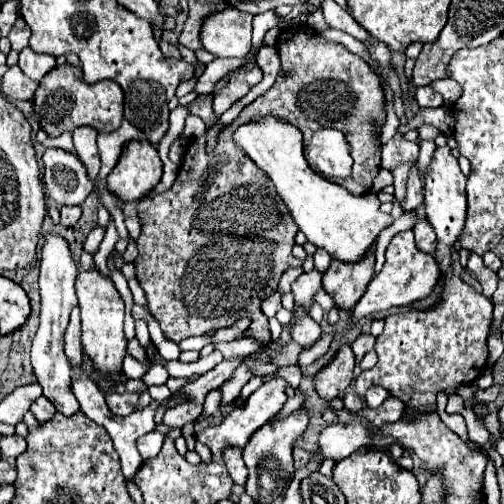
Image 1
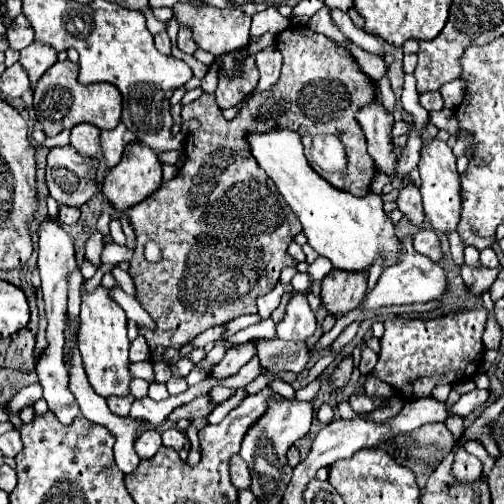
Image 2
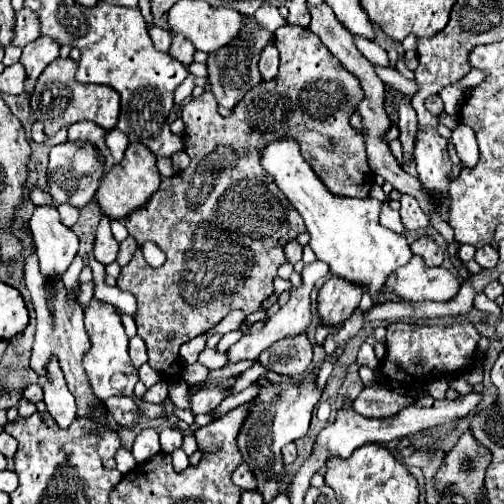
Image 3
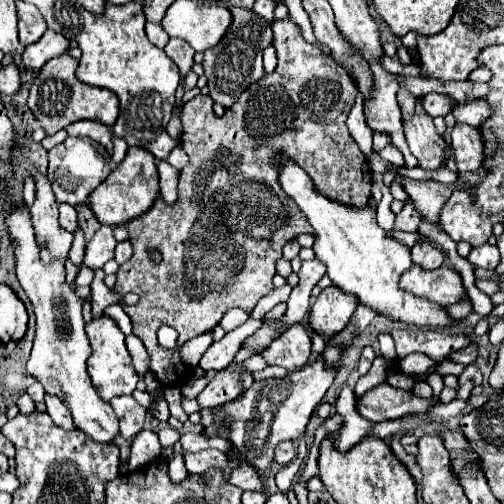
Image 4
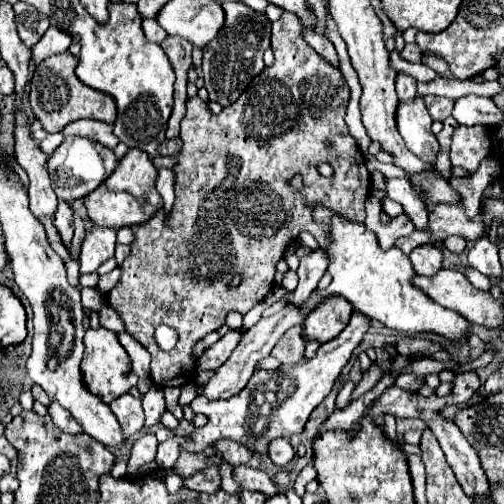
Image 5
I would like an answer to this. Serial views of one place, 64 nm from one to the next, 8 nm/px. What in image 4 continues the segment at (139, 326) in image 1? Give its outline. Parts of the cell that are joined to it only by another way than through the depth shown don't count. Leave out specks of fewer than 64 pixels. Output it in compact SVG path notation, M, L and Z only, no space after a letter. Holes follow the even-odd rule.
M134 334L126 336L126 346L128 346L128 352L132 356L132 362L134 362L134 368L140 376L144 376L150 368L150 358L148 358L148 352L142 344L142 340L138 340Z

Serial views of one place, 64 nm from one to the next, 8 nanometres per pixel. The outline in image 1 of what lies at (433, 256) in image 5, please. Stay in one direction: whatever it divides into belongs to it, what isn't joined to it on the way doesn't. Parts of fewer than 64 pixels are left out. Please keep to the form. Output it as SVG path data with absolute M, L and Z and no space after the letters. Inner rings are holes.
M420 218L414 226L414 236L416 236L416 248L420 248L426 254L434 254L436 252L436 232L434 228L428 224L426 218Z

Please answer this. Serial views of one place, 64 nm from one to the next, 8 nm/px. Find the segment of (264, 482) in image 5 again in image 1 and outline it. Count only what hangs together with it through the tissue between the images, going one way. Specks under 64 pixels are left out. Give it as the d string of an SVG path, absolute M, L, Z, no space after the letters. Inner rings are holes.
M226 448L224 462L226 462L226 468L228 468L234 484L244 486L244 480L248 478L248 470L246 470L246 464L242 460L242 448Z

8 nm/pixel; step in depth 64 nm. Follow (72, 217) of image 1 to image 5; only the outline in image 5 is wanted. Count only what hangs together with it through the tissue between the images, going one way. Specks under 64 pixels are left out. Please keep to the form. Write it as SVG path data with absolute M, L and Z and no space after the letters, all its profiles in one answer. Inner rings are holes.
M62 200L58 202L58 208L52 214L52 222L54 222L54 226L62 238L62 244L70 252L70 244L74 238L74 220L72 220L72 210L70 210L68 202L62 202Z

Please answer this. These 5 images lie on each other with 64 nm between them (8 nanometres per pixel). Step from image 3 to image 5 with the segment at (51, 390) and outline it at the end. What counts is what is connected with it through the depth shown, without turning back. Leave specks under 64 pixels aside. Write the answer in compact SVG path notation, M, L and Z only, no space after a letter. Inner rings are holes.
M52 402L50 408L48 408L48 414L50 414L50 418L54 420L54 424L56 424L58 428L62 428L64 432L68 432L68 434L80 434L80 432L84 432L84 430L80 428L80 422L78 422L66 408L62 408L60 404Z

